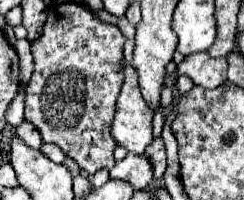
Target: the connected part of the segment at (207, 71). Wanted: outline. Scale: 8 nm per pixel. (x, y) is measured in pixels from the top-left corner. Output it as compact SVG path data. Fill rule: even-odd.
M193 54L177 66L177 74L189 76L195 84L217 88L227 80L227 58L211 58L209 54Z

